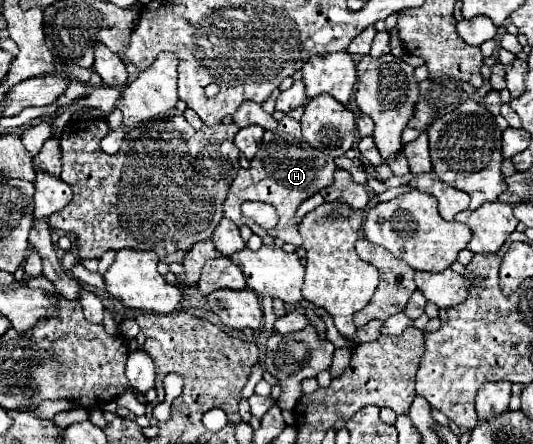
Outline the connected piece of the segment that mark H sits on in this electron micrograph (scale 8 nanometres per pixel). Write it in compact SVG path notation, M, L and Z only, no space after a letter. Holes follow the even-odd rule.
M265 131L265 141L261 143L257 157L251 159L251 167L247 171L239 171L235 181L229 187L229 195L225 199L225 217L229 217L231 221L235 221L235 225L247 225L251 227L251 231L259 237L271 235L283 243L293 243L295 247L301 245L301 235L297 231L297 225L293 221L293 213L295 209L309 199L311 195L319 193L321 189L329 187L333 183L333 173L335 173L335 161L331 157L325 157L323 153L319 153L317 149L313 149L309 143L305 141L275 141L269 137L275 137L271 131ZM243 201L263 201L269 203L277 209L279 215L279 223L275 229L261 229L257 223L253 223L251 219L245 219L241 215L241 203Z

